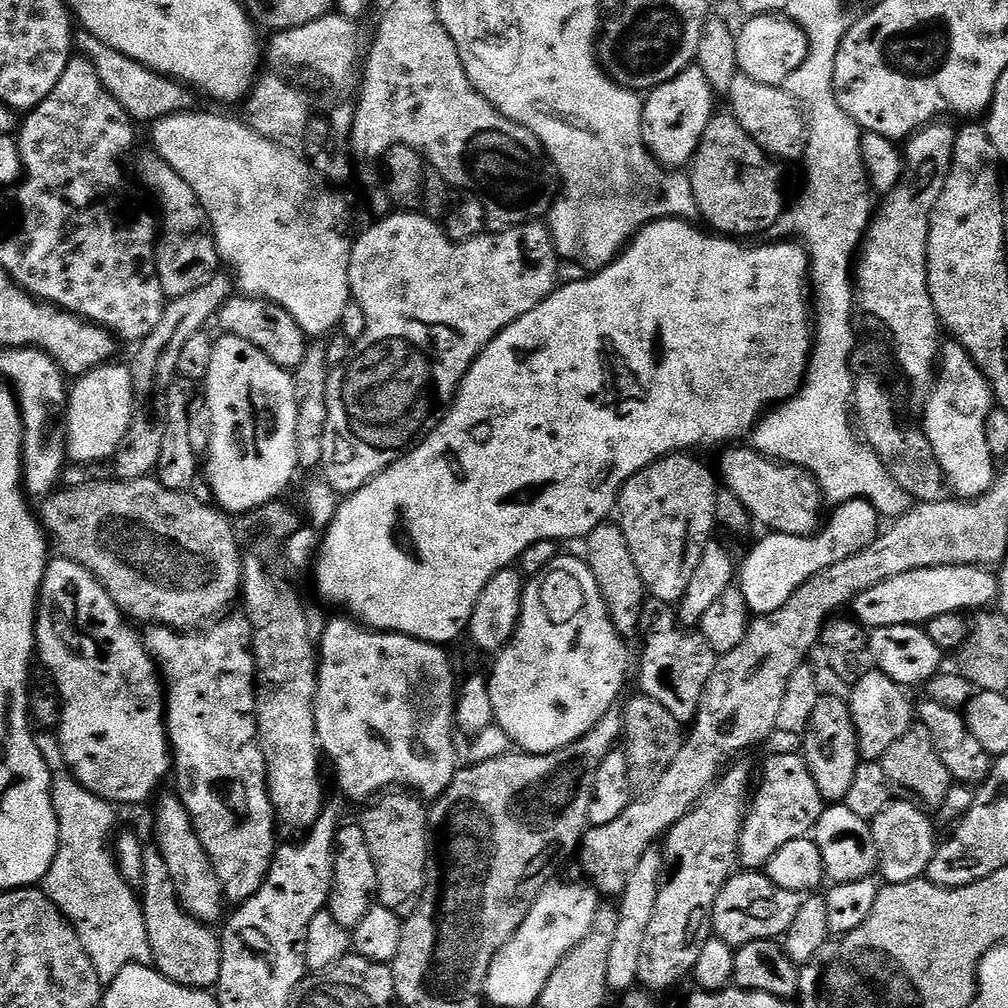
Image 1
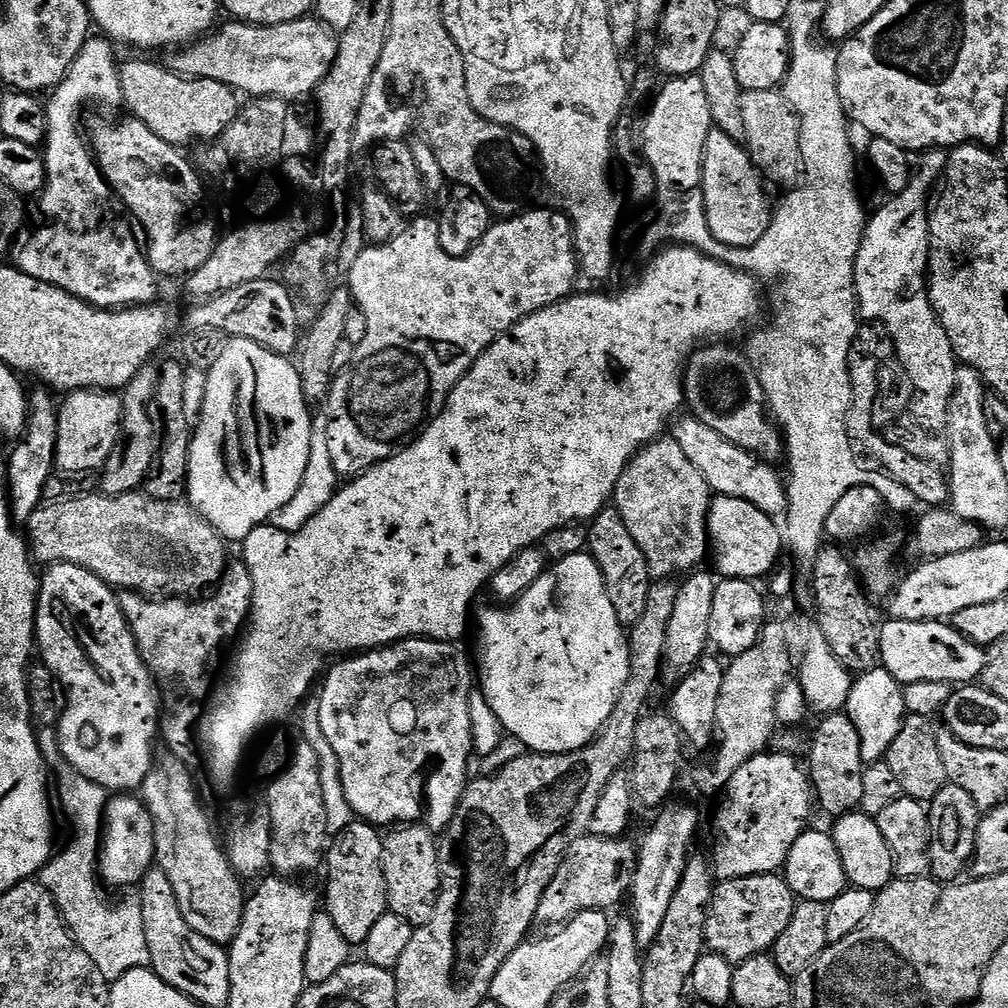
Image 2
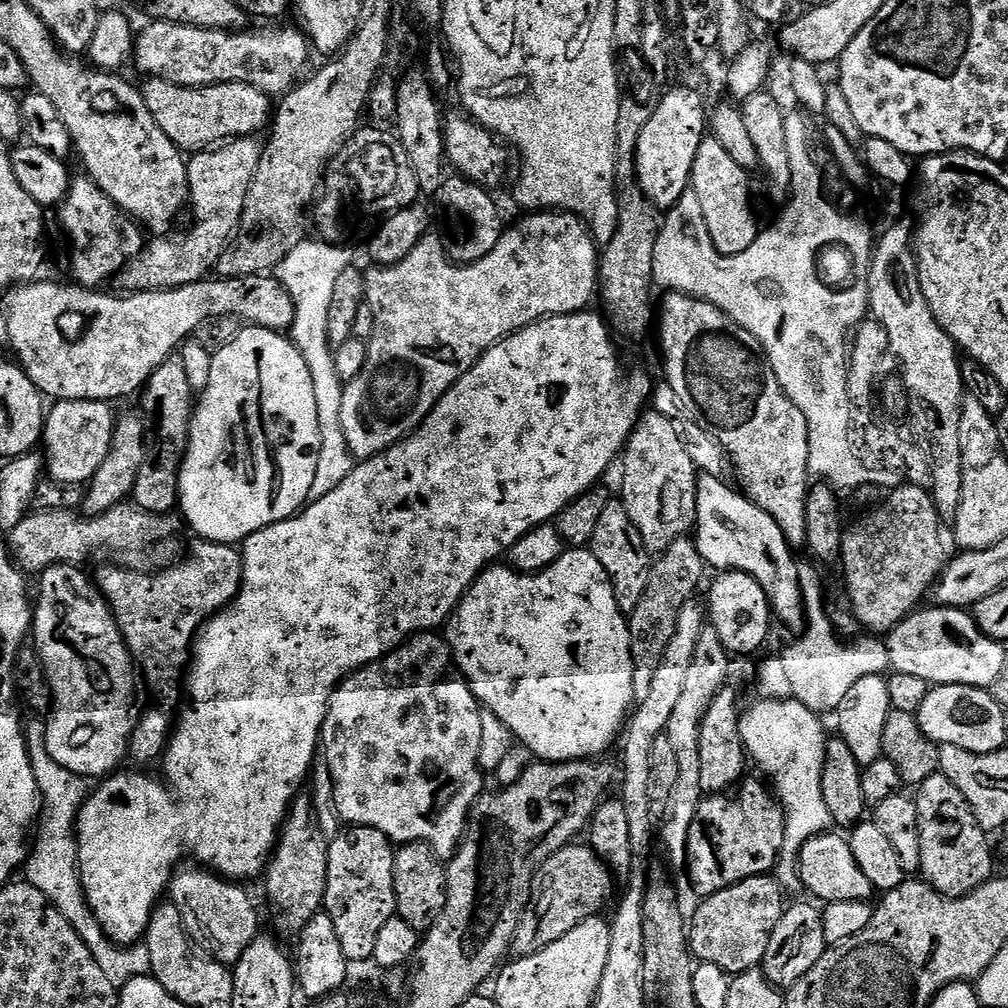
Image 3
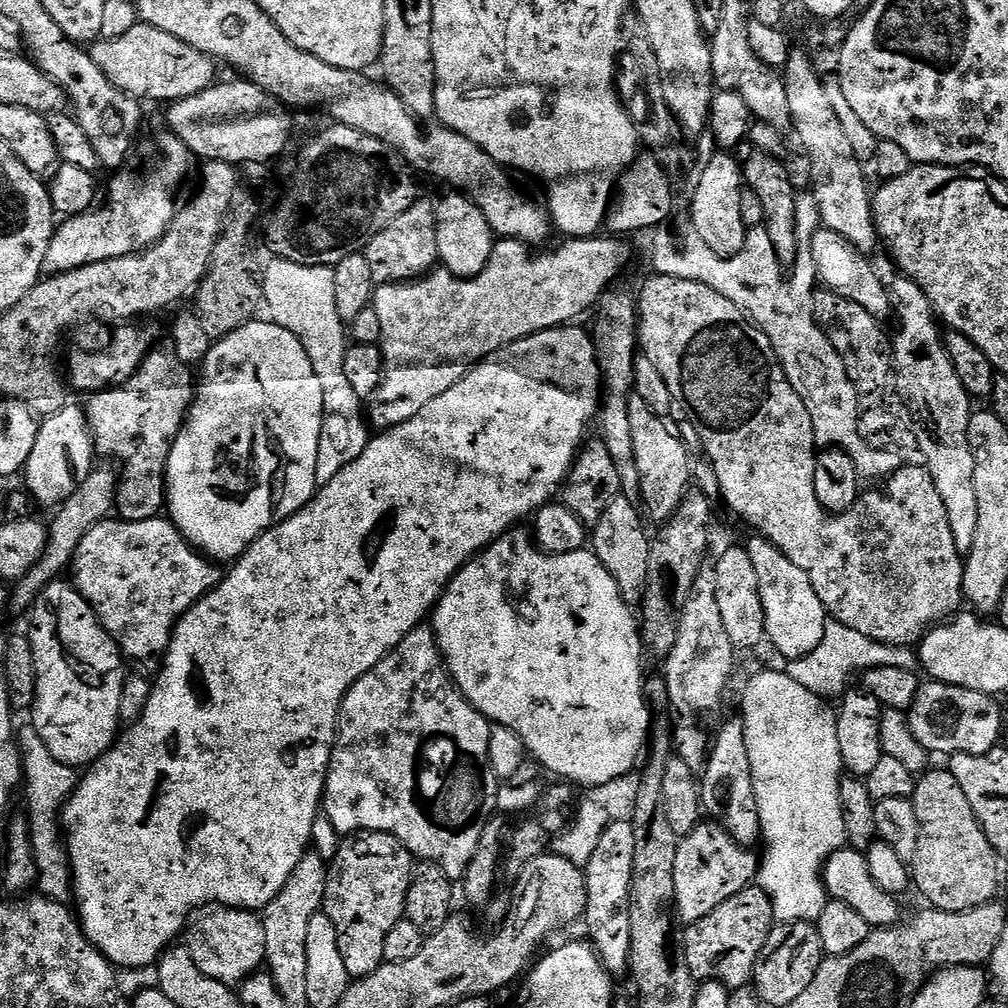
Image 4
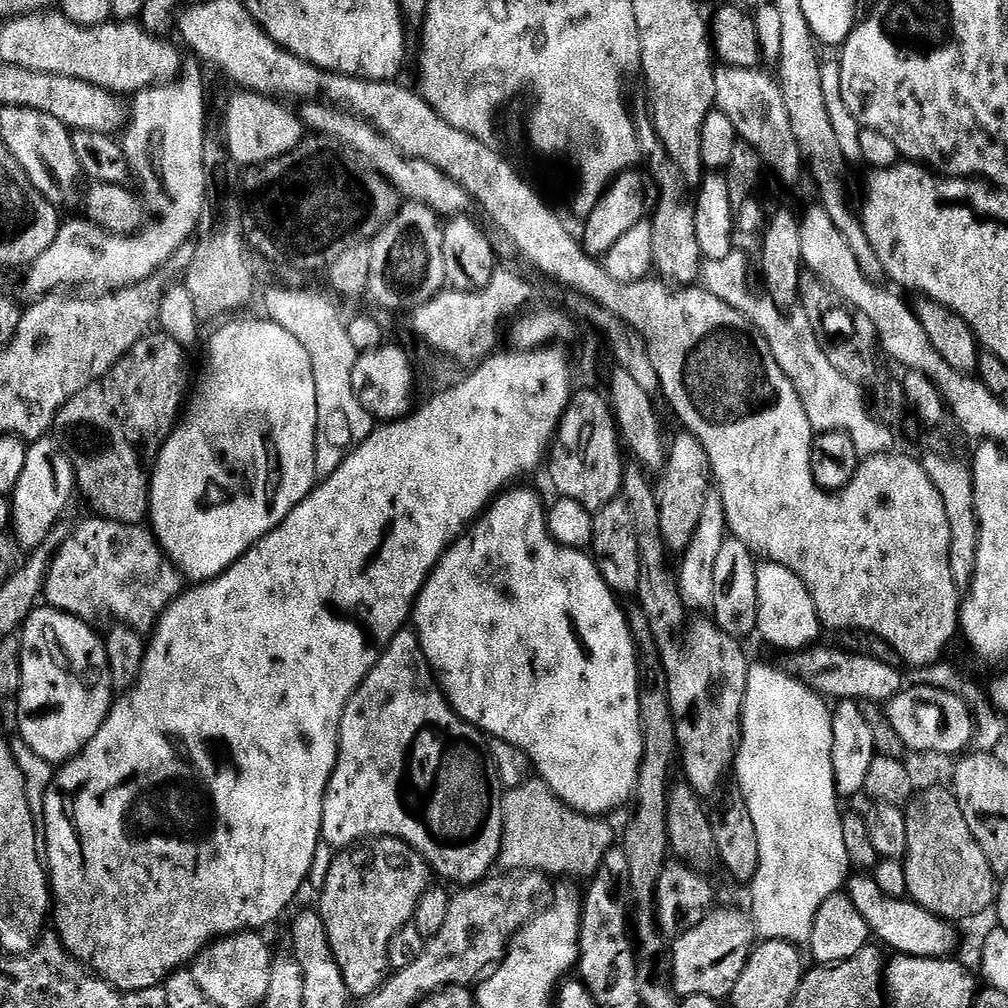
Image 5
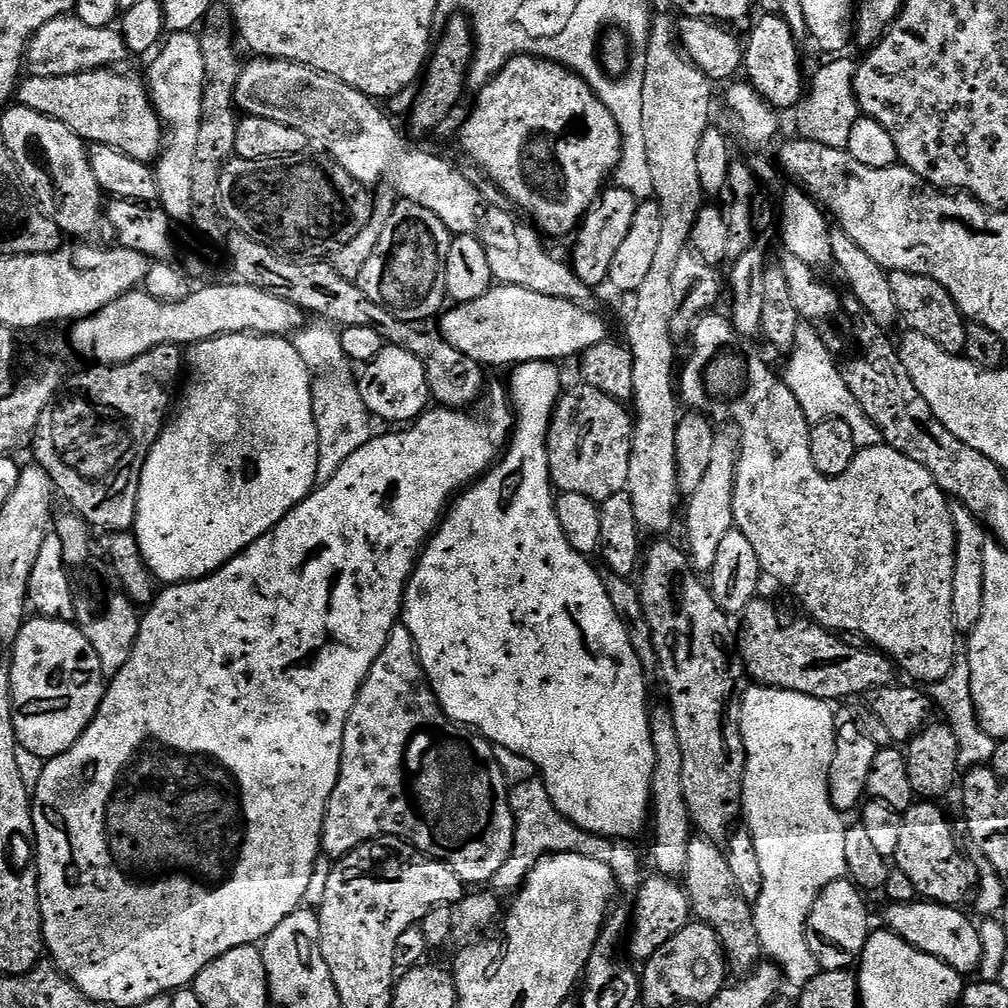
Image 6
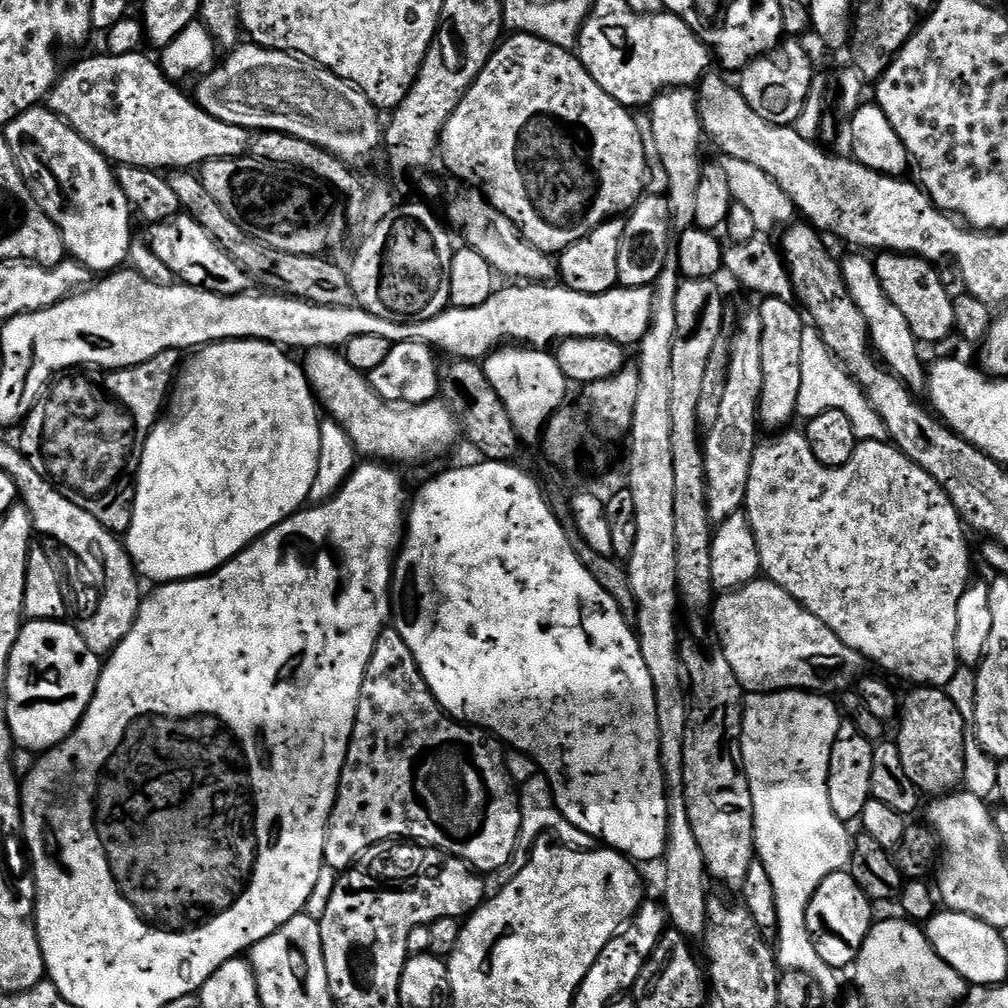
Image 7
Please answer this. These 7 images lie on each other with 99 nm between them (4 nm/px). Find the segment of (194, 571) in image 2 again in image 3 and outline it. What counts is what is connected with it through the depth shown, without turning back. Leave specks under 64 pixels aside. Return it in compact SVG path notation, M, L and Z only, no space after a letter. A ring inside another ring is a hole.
M132 502L119 504L99 514L67 512L64 508L34 512L24 516L6 536L13 564L25 574L45 572L52 564L84 566L100 551L109 552L118 559L115 561L138 573L163 570L177 559L176 551L180 544L175 540L176 528L168 521L169 517L142 510Z

